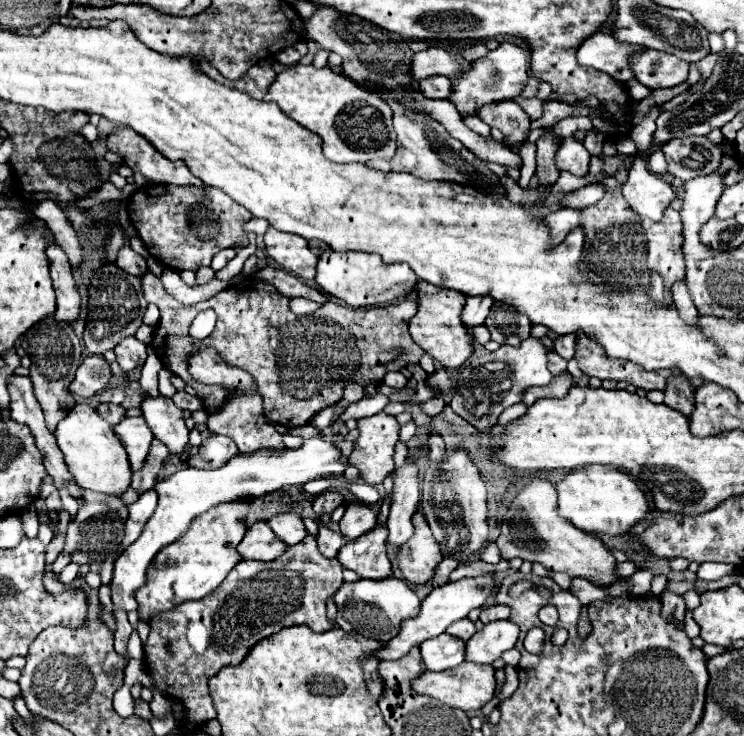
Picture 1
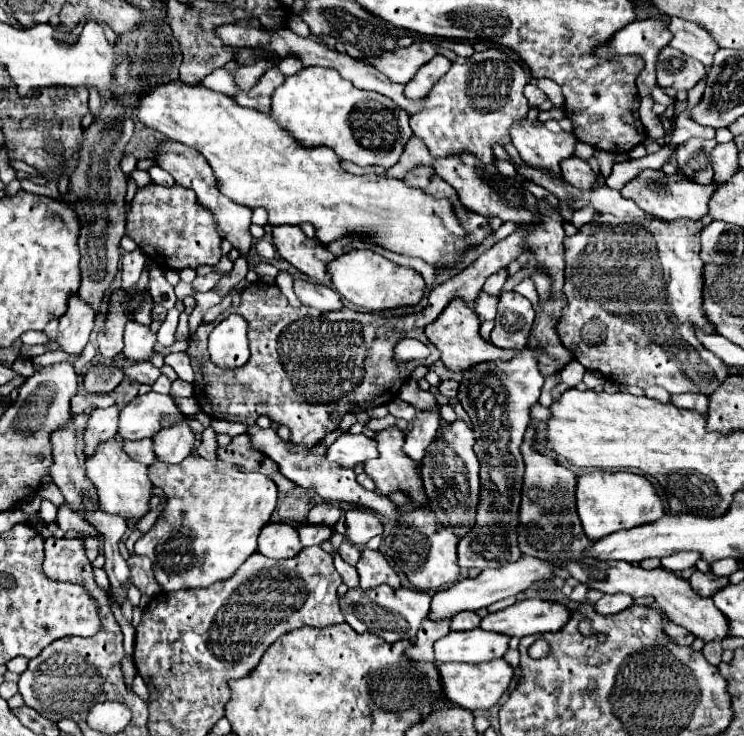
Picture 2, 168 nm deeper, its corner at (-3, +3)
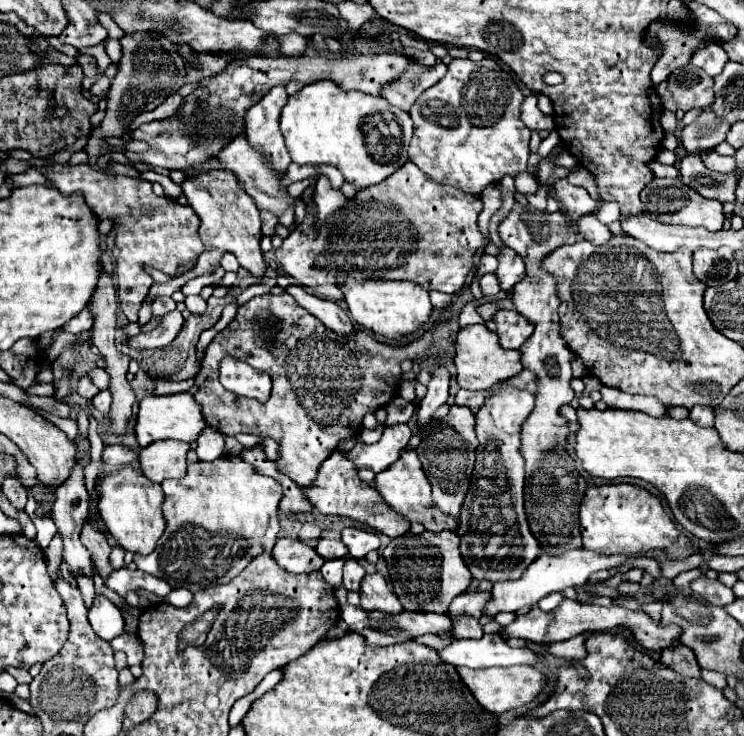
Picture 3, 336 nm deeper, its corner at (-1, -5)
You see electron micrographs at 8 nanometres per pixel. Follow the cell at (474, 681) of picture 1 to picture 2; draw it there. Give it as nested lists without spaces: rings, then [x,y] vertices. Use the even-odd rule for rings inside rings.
[[[493,659],[487,663],[441,663],[437,669],[443,681],[443,695],[451,703],[457,703],[469,711],[493,707],[513,679],[513,669],[503,659]]]

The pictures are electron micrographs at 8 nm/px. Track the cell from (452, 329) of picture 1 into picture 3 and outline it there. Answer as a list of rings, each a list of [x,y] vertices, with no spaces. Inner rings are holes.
[[[469,325],[461,329],[455,337],[455,367],[457,367],[457,383],[463,389],[491,389],[501,381],[507,381],[523,371],[521,353],[501,349],[497,335],[489,331],[485,325]]]

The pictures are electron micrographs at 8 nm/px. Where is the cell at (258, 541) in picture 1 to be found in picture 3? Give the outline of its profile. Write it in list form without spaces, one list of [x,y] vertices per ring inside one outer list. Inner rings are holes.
[[[277,539],[273,557],[289,573],[313,573],[325,563],[325,559],[313,547],[299,539]]]

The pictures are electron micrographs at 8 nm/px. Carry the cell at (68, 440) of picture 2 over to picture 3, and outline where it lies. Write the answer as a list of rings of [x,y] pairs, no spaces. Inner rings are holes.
[[[85,523],[83,525],[83,531],[81,531],[81,541],[83,541],[83,545],[89,549],[89,553],[91,553],[91,559],[93,559],[93,563],[95,563],[95,567],[97,567],[97,573],[103,577],[103,579],[107,579],[115,569],[111,567],[111,563],[109,563],[109,553],[111,553],[111,541],[107,539],[107,535],[103,535],[101,531],[97,531],[97,529],[93,529],[89,523]]]

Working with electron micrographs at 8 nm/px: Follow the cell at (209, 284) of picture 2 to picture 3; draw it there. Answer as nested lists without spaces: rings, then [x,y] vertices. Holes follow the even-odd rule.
[[[199,295],[187,297],[187,299],[185,299],[185,305],[187,305],[187,309],[189,309],[193,315],[203,315],[205,309],[207,309],[207,303],[205,303]]]

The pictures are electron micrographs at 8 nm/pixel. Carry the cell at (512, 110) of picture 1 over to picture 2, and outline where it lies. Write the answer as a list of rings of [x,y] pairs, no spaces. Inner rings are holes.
[[[525,117],[523,121],[515,121],[515,125],[511,125],[511,143],[529,165],[561,175],[559,161],[573,155],[577,139],[565,131],[555,135],[541,121]]]

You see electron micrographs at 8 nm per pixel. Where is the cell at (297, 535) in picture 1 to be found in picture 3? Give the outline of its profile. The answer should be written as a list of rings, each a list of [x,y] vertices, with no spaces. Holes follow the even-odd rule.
[[[321,539],[317,545],[317,553],[321,553],[321,557],[325,559],[345,559],[349,551],[339,539]]]

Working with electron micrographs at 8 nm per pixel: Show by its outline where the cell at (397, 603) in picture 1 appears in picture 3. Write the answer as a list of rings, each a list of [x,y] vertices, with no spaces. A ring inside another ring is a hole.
[[[345,605],[339,611],[339,615],[349,625],[349,631],[361,633],[369,645],[377,645],[377,647],[391,645],[391,643],[405,643],[405,641],[415,639],[425,633],[451,633],[451,629],[453,629],[451,619],[445,615],[437,615],[437,613],[407,613],[407,611],[403,611],[399,615],[385,615],[379,611],[365,613],[361,607]]]

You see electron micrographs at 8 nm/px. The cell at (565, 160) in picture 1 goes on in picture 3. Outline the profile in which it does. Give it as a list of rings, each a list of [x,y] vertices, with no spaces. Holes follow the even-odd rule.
[[[567,179],[555,181],[555,193],[563,205],[563,211],[565,211],[569,223],[575,223],[579,217],[597,211],[595,199],[583,187],[571,185]]]

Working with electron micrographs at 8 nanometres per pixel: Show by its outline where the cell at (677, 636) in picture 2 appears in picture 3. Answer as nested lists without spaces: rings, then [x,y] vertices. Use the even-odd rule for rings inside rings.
[[[679,645],[677,649],[665,649],[661,653],[661,661],[663,661],[663,665],[671,667],[673,671],[677,671],[683,677],[701,679],[701,669],[697,665],[695,653],[685,645]]]

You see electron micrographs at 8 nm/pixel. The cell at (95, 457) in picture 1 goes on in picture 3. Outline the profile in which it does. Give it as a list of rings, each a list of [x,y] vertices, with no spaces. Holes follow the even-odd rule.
[[[123,467],[115,471],[105,471],[99,481],[99,513],[109,531],[109,535],[131,553],[149,555],[153,553],[159,537],[165,531],[165,517],[161,511],[163,489],[141,475],[141,471]]]

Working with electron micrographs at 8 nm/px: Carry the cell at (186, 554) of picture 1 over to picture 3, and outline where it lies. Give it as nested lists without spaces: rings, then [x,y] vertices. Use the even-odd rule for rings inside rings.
[[[221,455],[209,463],[191,463],[183,479],[163,481],[163,491],[167,529],[155,551],[151,555],[135,555],[133,563],[145,573],[165,579],[173,589],[185,587],[197,593],[199,589],[227,583],[253,557],[271,551],[277,541],[281,485],[273,477],[259,475],[241,457]]]

